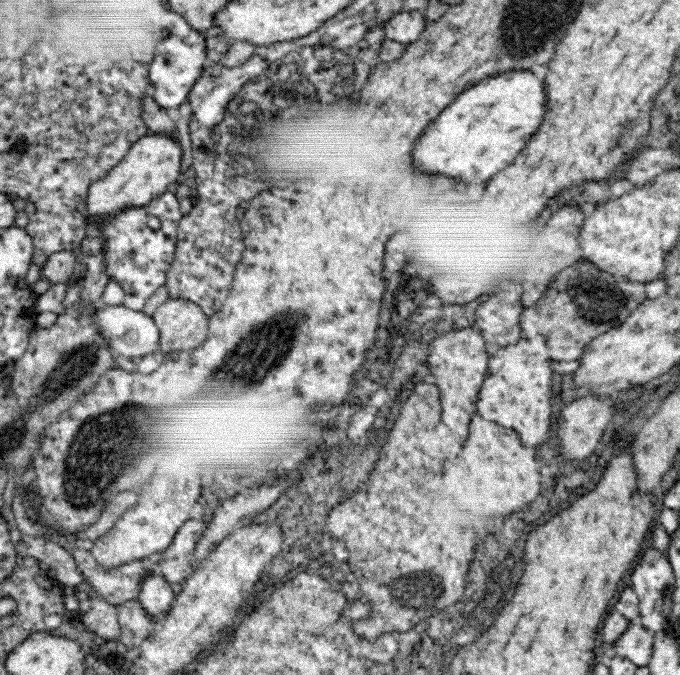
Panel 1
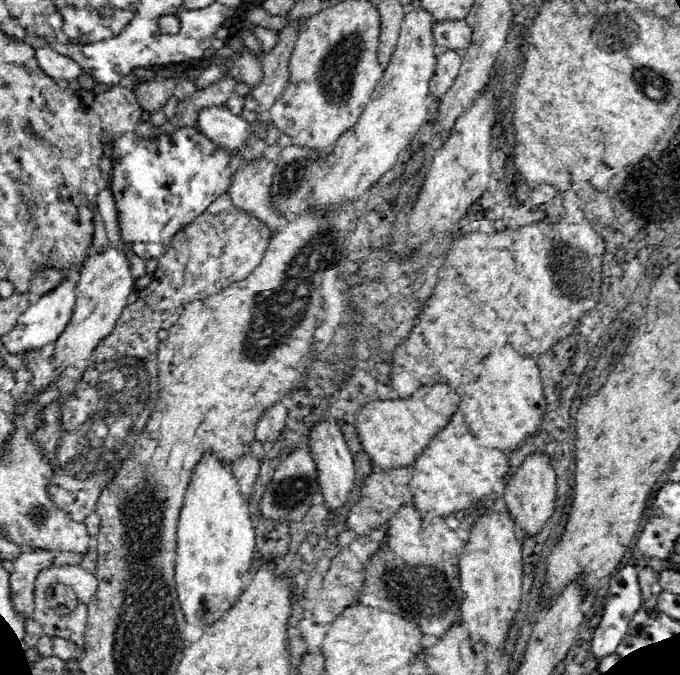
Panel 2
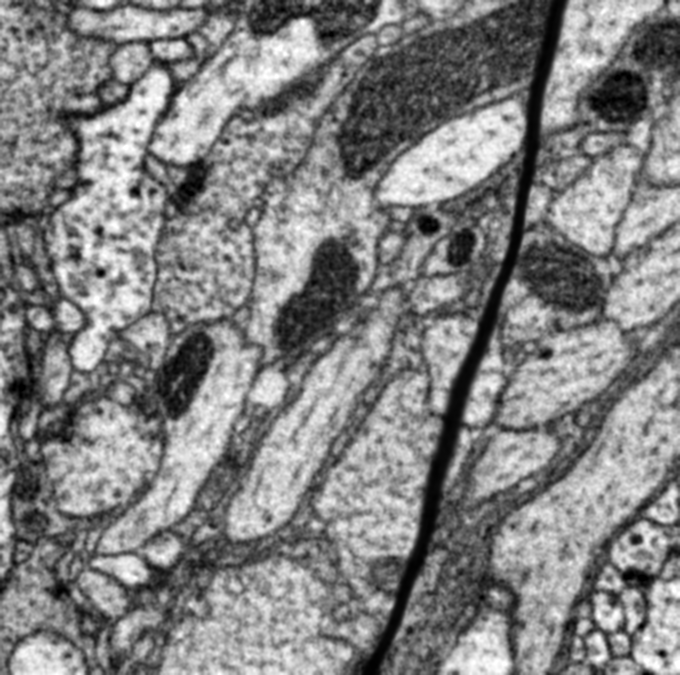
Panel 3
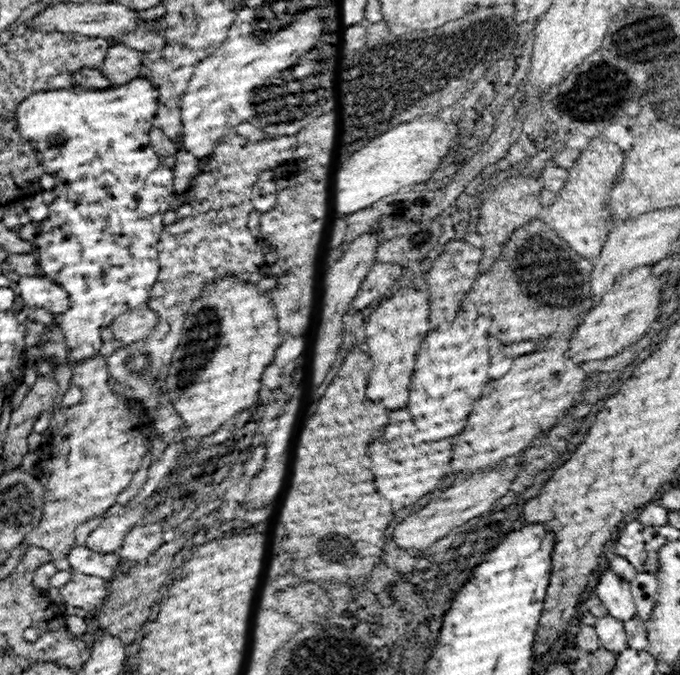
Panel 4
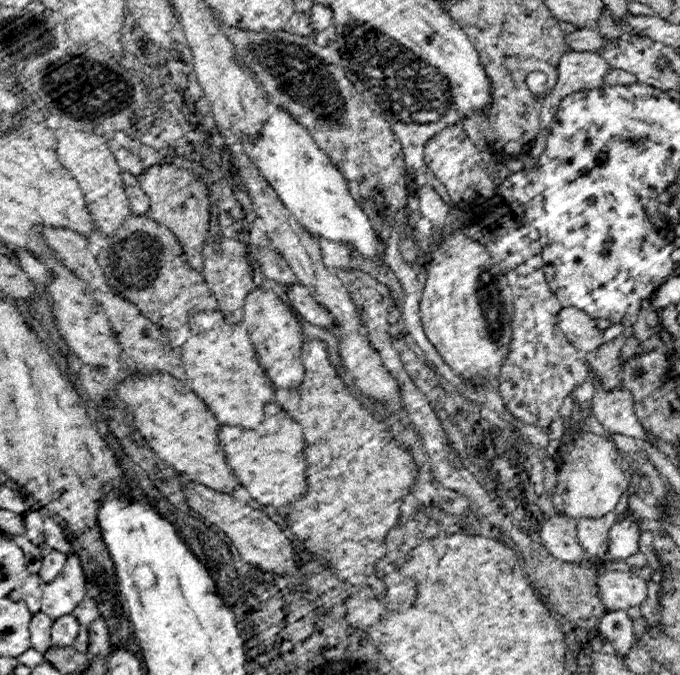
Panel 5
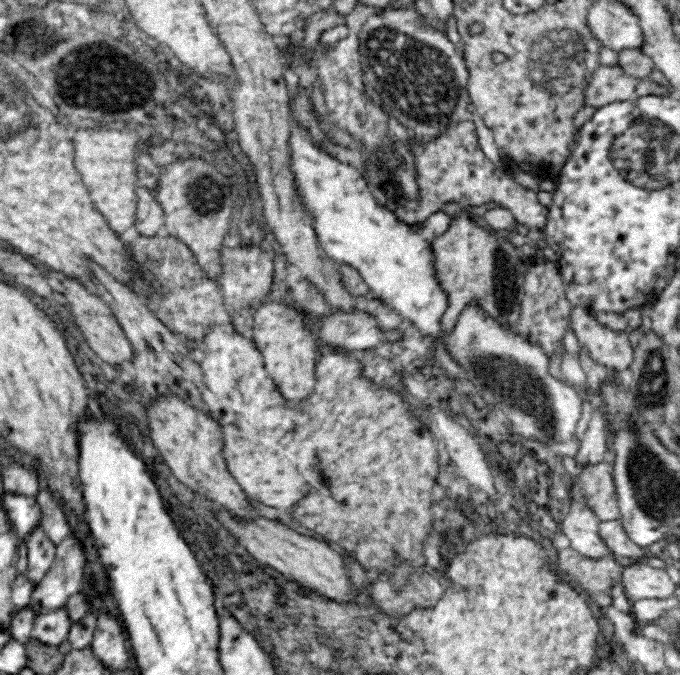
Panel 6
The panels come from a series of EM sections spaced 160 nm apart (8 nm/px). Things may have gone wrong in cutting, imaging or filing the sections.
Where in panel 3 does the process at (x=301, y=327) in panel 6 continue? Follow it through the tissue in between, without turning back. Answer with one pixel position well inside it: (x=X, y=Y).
(x=453, y=348)

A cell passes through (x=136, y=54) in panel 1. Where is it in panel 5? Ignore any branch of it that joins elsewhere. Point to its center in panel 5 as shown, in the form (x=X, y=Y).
(x=576, y=71)

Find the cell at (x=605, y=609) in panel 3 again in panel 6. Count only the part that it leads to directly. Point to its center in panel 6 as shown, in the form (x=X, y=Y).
(x=64, y=577)

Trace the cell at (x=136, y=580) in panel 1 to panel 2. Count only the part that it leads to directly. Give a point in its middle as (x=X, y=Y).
(x=443, y=0)

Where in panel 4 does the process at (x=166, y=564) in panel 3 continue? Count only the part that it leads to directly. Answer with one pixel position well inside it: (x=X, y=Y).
(x=142, y=543)

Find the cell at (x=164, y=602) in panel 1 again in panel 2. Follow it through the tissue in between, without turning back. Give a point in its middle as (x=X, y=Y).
(x=456, y=35)

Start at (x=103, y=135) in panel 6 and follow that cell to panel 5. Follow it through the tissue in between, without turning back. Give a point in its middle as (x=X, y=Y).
(x=89, y=159)

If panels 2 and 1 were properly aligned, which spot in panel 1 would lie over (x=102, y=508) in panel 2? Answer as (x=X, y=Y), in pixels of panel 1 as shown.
(x=373, y=63)

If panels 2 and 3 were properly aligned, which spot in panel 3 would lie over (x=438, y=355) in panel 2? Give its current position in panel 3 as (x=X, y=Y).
(x=420, y=437)

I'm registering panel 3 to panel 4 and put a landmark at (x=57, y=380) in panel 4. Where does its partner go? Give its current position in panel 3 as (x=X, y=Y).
(x=57, y=386)

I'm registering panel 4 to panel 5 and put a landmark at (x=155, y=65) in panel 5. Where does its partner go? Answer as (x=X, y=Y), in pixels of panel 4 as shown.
(x=507, y=70)

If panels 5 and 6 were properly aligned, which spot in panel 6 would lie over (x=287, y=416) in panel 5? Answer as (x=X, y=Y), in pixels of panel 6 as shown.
(x=287, y=440)

